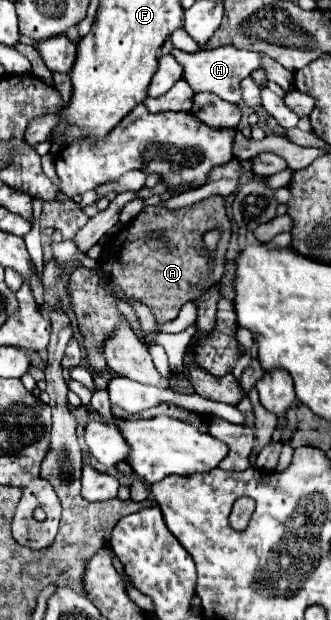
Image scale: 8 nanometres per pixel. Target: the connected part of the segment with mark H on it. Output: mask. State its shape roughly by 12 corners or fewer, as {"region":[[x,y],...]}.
{"region":[[219,46],[173,50],[197,92],[241,102],[261,54]]}

